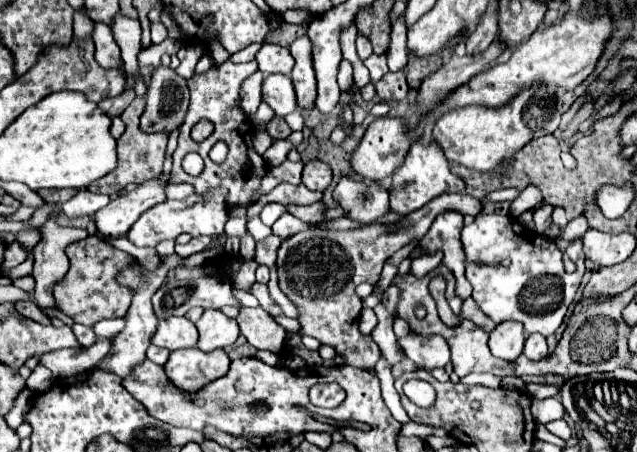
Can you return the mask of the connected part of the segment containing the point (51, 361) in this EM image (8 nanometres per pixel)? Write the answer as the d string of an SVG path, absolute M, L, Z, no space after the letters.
M98 340L90 348L64 348L52 350L38 356L38 362L46 366L56 378L68 378L92 370L110 350L110 340Z

